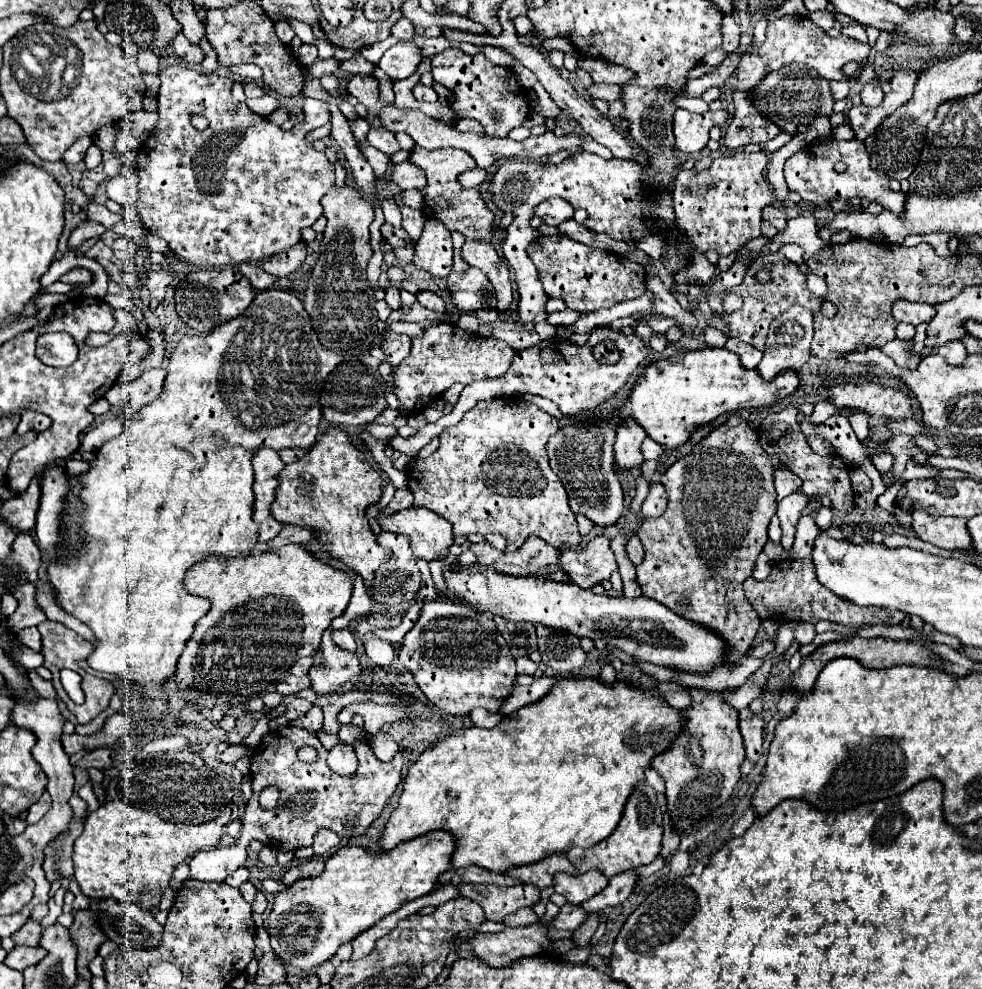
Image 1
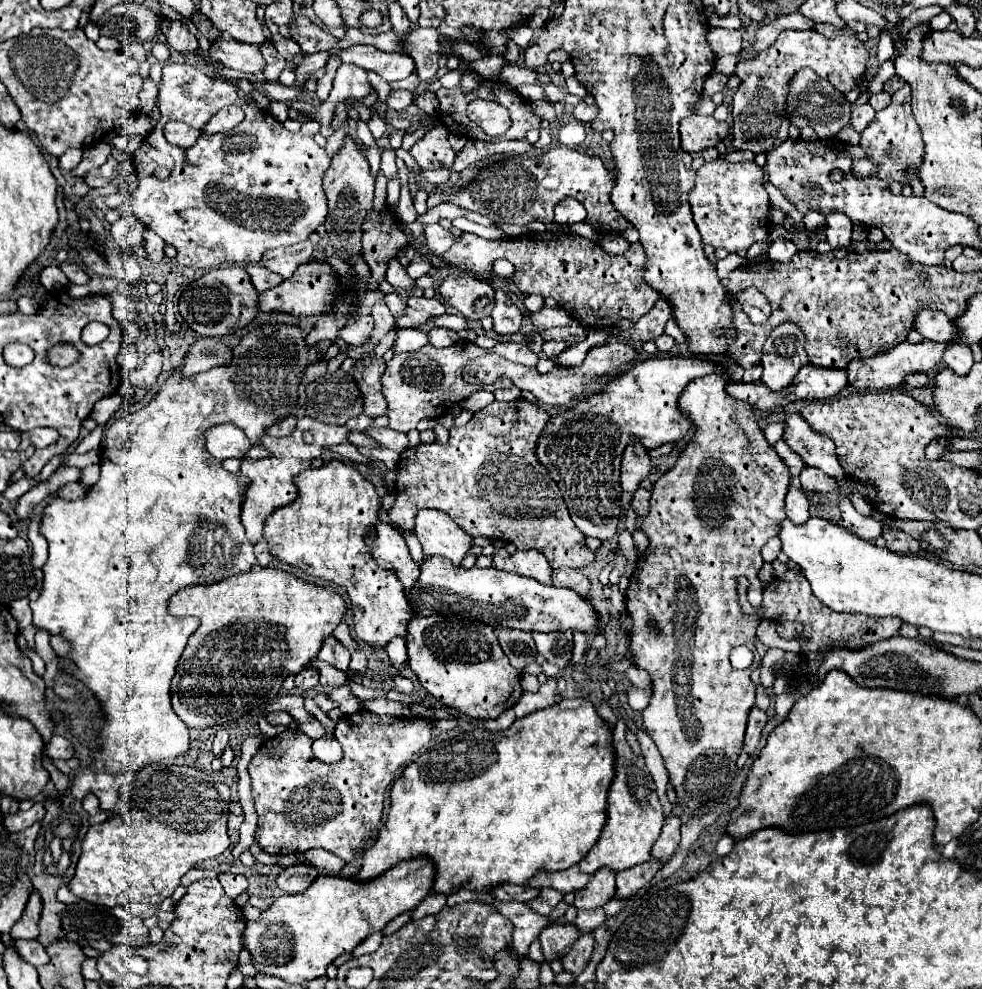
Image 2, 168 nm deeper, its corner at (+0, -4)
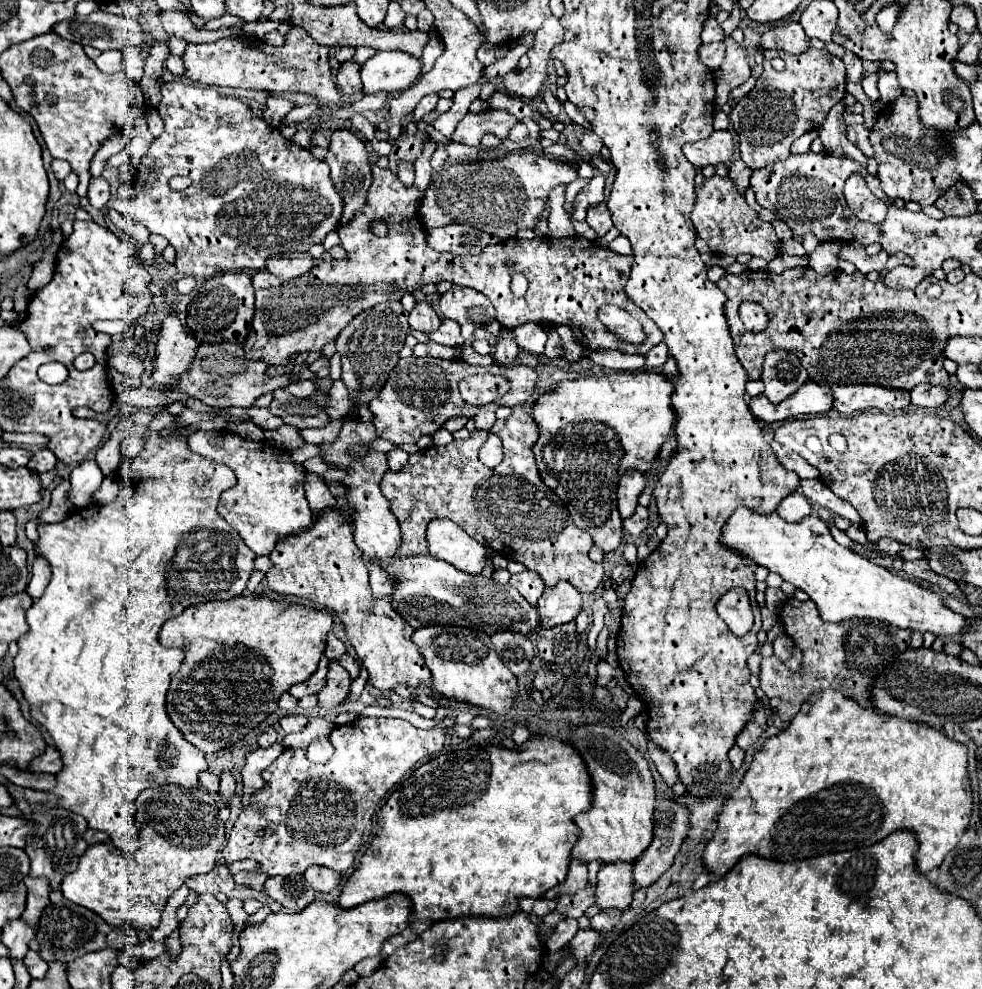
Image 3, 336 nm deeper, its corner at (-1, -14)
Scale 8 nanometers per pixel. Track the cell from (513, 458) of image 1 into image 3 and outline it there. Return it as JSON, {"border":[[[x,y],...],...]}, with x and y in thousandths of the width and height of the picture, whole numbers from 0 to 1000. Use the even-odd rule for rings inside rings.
{"border":[[[522,413],[522,419],[514,425],[506,425],[500,433],[500,439],[506,439],[512,447],[512,465],[506,473],[494,473],[486,457],[490,449],[496,445],[494,435],[482,435],[476,445],[461,445],[453,451],[441,451],[435,455],[427,455],[416,461],[414,469],[406,477],[394,477],[388,485],[390,502],[398,510],[398,518],[406,526],[410,550],[406,556],[406,564],[416,564],[425,560],[433,560],[435,548],[433,548],[433,534],[437,526],[441,524],[457,524],[463,530],[471,532],[478,542],[482,542],[488,550],[512,560],[522,562],[518,566],[526,566],[535,570],[539,576],[547,578],[555,593],[563,593],[569,586],[579,586],[588,597],[592,599],[604,599],[612,586],[614,586],[614,572],[610,568],[604,568],[600,564],[600,556],[604,552],[604,546],[596,536],[590,536],[579,528],[579,518],[575,516],[575,510],[567,499],[557,493],[547,477],[545,461],[543,461],[543,449],[549,445],[549,431],[543,425],[541,419],[535,419],[533,415]]]}

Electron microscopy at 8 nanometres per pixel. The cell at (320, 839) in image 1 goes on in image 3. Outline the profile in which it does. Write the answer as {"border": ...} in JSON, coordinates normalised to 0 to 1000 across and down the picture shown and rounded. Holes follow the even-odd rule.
{"border":[[[315,876],[315,880],[311,880],[309,886],[311,886],[311,888],[315,890],[315,894],[317,894],[321,900],[325,900],[325,902],[335,902],[335,900],[339,900],[341,896],[347,894],[347,884],[343,884],[343,882],[339,882],[339,880],[333,880],[333,878],[329,878],[329,876]]]}

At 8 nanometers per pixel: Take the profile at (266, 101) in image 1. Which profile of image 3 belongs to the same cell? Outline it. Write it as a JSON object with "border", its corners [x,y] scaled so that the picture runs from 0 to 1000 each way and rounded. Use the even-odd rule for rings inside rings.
{"border":[[[349,63],[345,67],[345,73],[343,73],[343,89],[345,93],[349,93],[351,97],[359,97],[364,93],[368,93],[368,79],[366,79],[366,65],[362,63]]]}

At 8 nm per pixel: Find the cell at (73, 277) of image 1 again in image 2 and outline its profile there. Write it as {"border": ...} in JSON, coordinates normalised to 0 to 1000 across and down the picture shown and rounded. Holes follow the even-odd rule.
{"border":[[[47,269],[41,277],[41,285],[45,287],[47,293],[53,293],[53,291],[61,291],[61,289],[67,289],[69,287],[69,281],[67,277],[59,271],[59,269]]]}

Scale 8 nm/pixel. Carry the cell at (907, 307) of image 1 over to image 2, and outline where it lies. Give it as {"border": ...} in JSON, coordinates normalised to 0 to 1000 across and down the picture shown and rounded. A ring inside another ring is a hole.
{"border":[[[937,313],[933,324],[931,324],[931,332],[945,344],[951,346],[965,346],[969,344],[969,340],[974,340],[974,332],[969,332],[969,324],[965,326],[961,315],[955,313]]]}

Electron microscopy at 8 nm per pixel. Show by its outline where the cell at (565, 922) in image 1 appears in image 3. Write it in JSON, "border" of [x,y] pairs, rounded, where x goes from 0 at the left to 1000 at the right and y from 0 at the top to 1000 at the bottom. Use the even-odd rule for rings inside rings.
{"border":[[[624,920],[624,926],[618,924],[618,922],[610,922],[608,926],[602,928],[602,938],[616,944],[616,942],[622,942],[622,938],[632,930],[632,920]]]}

